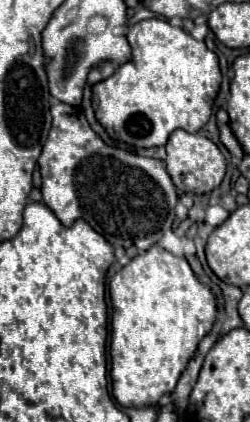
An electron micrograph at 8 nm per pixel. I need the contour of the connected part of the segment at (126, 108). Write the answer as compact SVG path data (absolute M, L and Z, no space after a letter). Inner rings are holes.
M147 19L133 25L127 33L133 47L133 57L129 63L121 65L113 77L93 85L93 107L99 123L107 129L109 137L137 145L137 147L157 147L165 145L175 129L185 129L187 133L199 131L211 117L211 105L217 97L221 85L221 71L217 55L205 47L203 41L195 41L181 27L169 25L165 19Z

